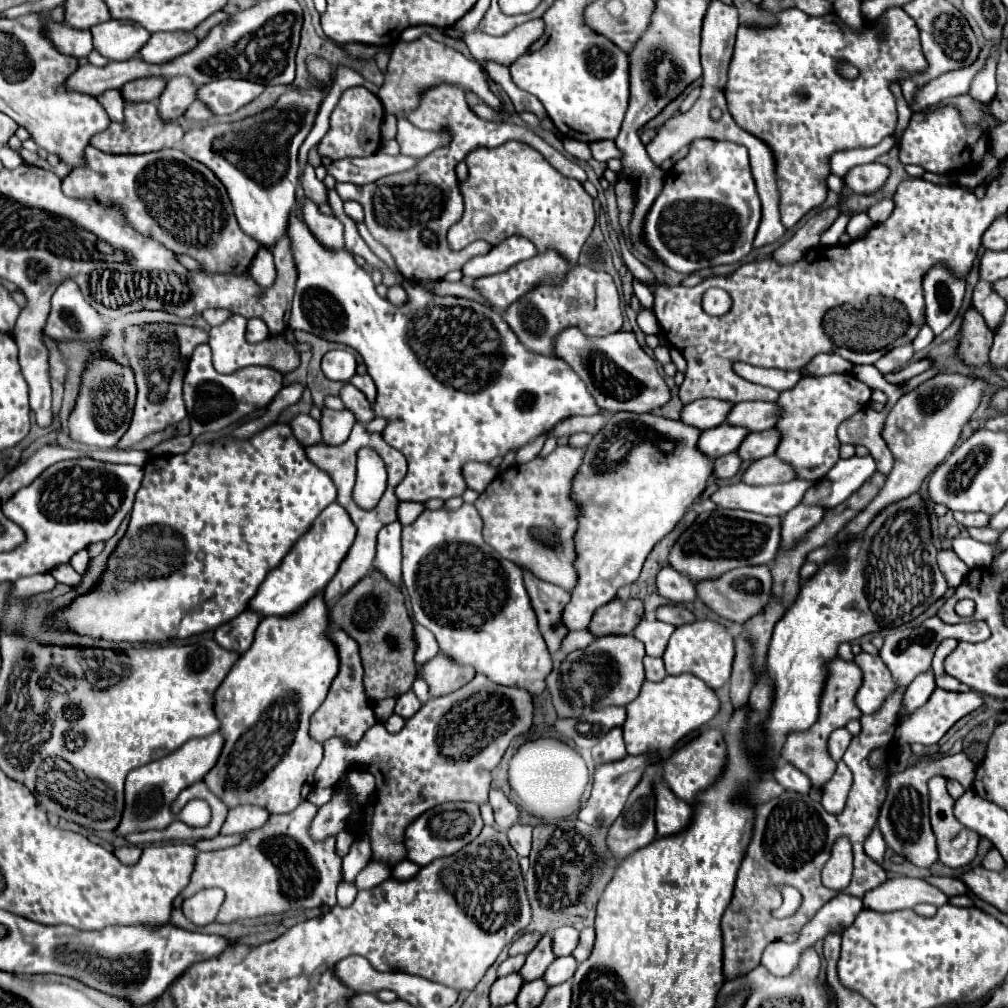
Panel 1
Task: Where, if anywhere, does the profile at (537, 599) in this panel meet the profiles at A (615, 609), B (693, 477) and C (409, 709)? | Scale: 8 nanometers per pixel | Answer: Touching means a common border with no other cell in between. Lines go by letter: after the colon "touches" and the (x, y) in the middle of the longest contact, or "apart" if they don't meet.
A: apart
B: touches (563, 611)
C: apart

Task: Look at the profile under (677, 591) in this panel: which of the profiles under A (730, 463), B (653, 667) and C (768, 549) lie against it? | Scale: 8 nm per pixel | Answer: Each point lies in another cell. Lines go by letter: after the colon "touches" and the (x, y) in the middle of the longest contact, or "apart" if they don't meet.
A: apart
B: apart
C: touches (682, 574)

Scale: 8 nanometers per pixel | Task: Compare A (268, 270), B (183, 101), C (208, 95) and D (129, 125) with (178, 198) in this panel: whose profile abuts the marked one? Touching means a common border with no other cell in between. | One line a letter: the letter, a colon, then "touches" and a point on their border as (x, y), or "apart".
A: touches (253, 257)
B: apart
C: apart
D: touches (131, 153)

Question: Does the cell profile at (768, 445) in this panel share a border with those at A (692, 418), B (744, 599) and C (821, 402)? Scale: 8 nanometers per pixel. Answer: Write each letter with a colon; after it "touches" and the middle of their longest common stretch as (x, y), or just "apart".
A: apart
B: apart
C: touches (781, 438)

